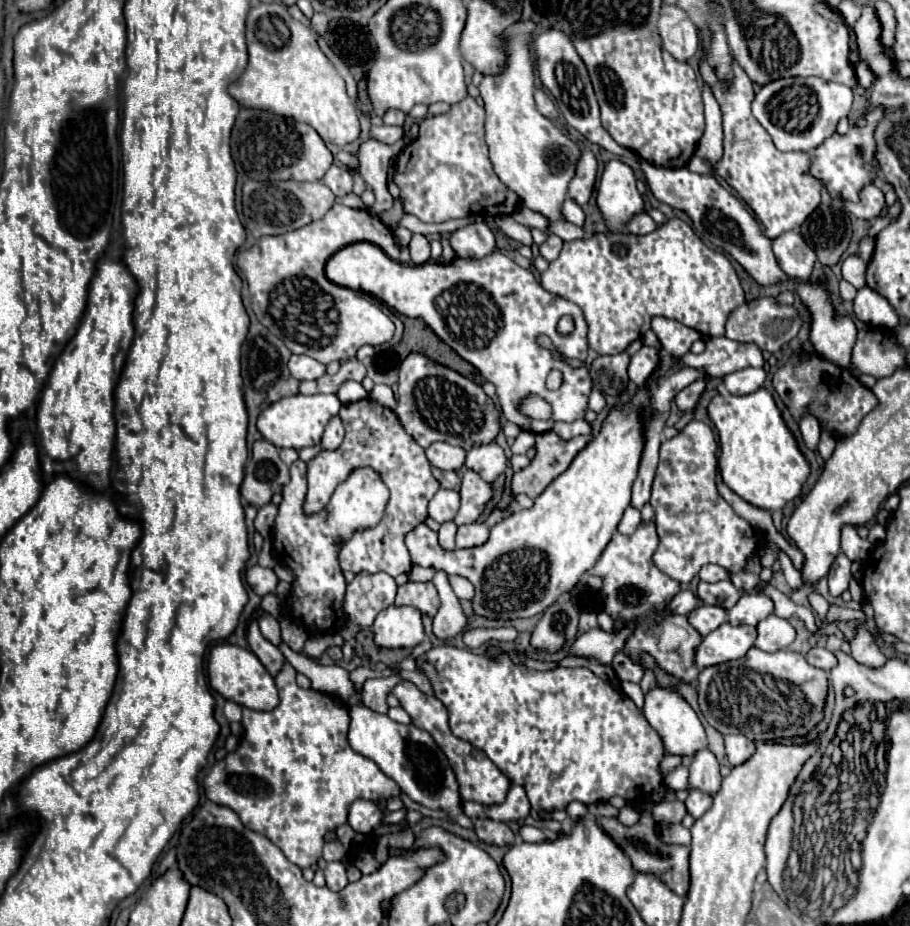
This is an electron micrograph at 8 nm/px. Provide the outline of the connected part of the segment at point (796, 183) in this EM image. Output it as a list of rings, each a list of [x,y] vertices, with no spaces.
[[[701,60],[703,80],[713,86],[713,94],[723,108],[723,130],[725,130],[725,154],[717,164],[717,174],[727,180],[727,184],[747,202],[755,212],[755,218],[763,224],[763,234],[769,240],[779,238],[787,230],[799,228],[805,218],[819,206],[821,182],[809,178],[809,154],[807,152],[779,152],[767,134],[767,130],[751,114],[753,84],[745,78],[745,72],[735,64],[735,76],[731,88],[723,88],[717,82],[715,72],[709,68],[707,60]]]

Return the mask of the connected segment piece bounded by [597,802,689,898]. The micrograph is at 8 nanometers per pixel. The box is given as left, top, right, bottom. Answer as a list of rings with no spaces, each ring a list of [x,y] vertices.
[[[647,802],[645,806],[639,808],[641,822],[635,824],[635,826],[623,826],[617,818],[597,818],[597,824],[625,852],[625,856],[631,860],[635,872],[643,872],[643,874],[657,876],[677,896],[683,898],[687,894],[687,890],[689,890],[689,848],[687,846],[679,846],[679,844],[665,844],[663,840],[659,840],[655,836],[655,832],[653,832],[655,820],[645,812],[647,806],[651,806],[651,802]]]

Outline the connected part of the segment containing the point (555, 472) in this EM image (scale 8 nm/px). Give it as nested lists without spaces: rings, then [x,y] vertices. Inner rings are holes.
[[[555,432],[539,434],[535,442],[537,456],[527,468],[513,476],[513,494],[523,492],[531,498],[537,498],[559,474],[563,474],[571,466],[573,458],[591,442],[591,438],[593,434],[577,436],[571,440],[557,438]]]

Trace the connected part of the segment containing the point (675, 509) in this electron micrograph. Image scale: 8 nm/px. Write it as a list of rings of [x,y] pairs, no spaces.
[[[691,420],[675,438],[661,444],[659,468],[653,480],[653,494],[651,494],[651,506],[655,508],[655,522],[657,522],[661,546],[657,548],[653,560],[661,572],[665,572],[667,576],[671,576],[681,584],[689,584],[693,576],[699,572],[699,568],[705,564],[719,564],[729,572],[743,570],[747,558],[757,550],[757,544],[761,544],[761,536],[751,528],[751,524],[745,522],[741,516],[737,516],[733,508],[717,492],[715,450],[717,444],[713,432],[701,420]]]

